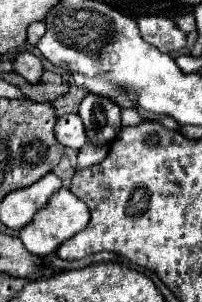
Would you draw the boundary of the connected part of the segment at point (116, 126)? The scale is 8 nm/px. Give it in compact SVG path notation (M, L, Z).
M88 93L80 103L80 117L90 141L112 141L120 133L120 107L110 99Z

